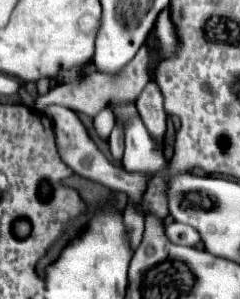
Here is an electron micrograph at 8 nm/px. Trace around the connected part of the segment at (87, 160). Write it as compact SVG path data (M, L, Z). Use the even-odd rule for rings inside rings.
M49 106L49 108L45 110L45 114L51 116L53 122L55 122L55 134L57 134L59 154L61 154L63 162L65 162L75 174L79 174L79 176L83 176L83 178L87 178L87 180L99 182L99 184L107 186L109 190L125 192L125 194L131 196L135 202L141 200L141 196L143 196L143 192L145 192L145 188L147 188L147 180L149 180L147 176L143 176L143 174L129 174L129 172L125 172L123 168L113 166L113 164L103 156L103 152L97 148L97 144L91 140L87 128L83 126L83 122L79 120L79 116L77 116L73 110L69 110L69 108L65 108L65 106Z

